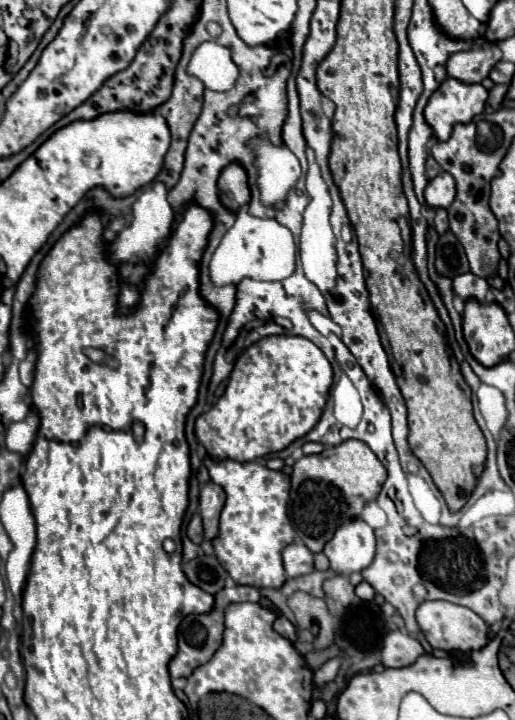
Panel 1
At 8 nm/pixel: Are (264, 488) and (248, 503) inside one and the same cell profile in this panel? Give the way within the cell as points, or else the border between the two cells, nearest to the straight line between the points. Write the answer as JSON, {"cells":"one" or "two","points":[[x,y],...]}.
{"cells":"one","points":[[254,495]]}

